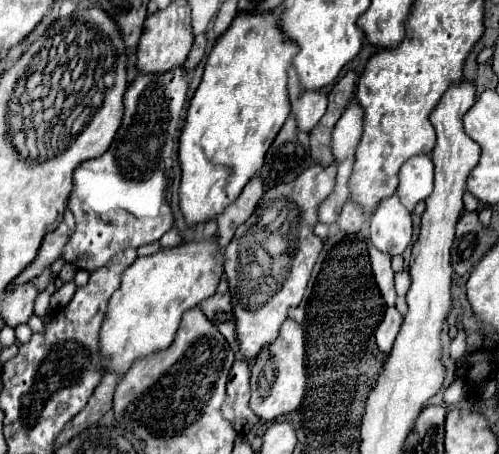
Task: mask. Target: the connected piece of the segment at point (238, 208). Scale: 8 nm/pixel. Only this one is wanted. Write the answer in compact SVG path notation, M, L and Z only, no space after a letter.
M254 176L254 178L244 186L242 194L238 196L238 200L232 202L232 204L216 218L216 222L218 222L218 234L220 234L220 246L222 246L222 248L226 248L226 246L230 244L236 228L238 228L240 224L244 224L244 222L252 216L252 212L256 210L256 204L258 204L258 200L262 198L262 194L264 194L262 180L260 180L260 176Z

